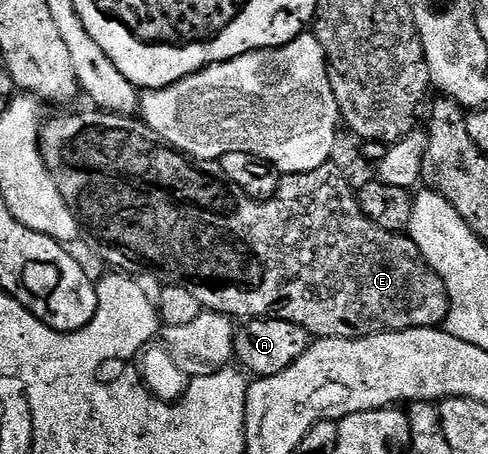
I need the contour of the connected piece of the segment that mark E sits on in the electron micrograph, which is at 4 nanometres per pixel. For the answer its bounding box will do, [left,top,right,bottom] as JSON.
[40,110,448,338]

